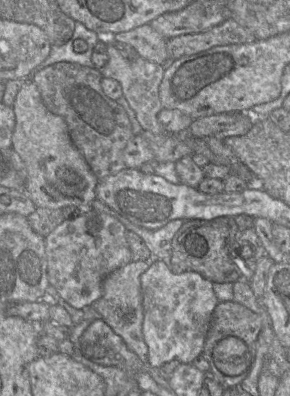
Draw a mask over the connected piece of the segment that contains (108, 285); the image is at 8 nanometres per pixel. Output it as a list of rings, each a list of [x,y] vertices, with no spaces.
[[[152,256],[146,260],[131,261],[107,275],[102,283],[102,296],[91,305],[102,315],[102,320],[123,339],[128,349],[144,363],[148,363],[148,346],[142,332],[144,312],[140,277],[156,260],[158,258]]]

